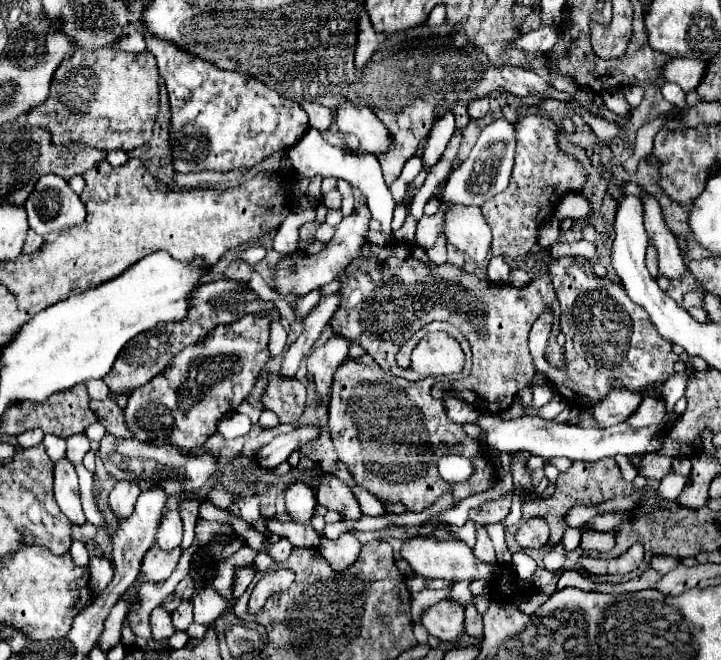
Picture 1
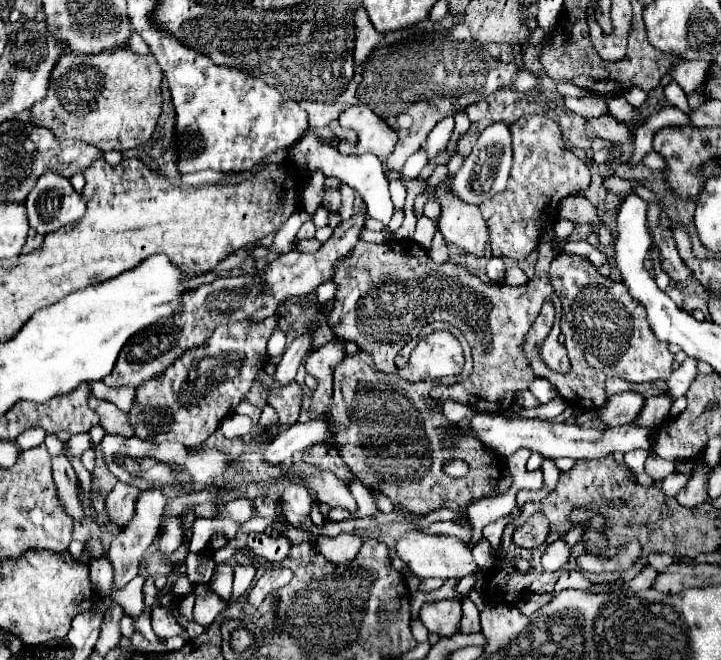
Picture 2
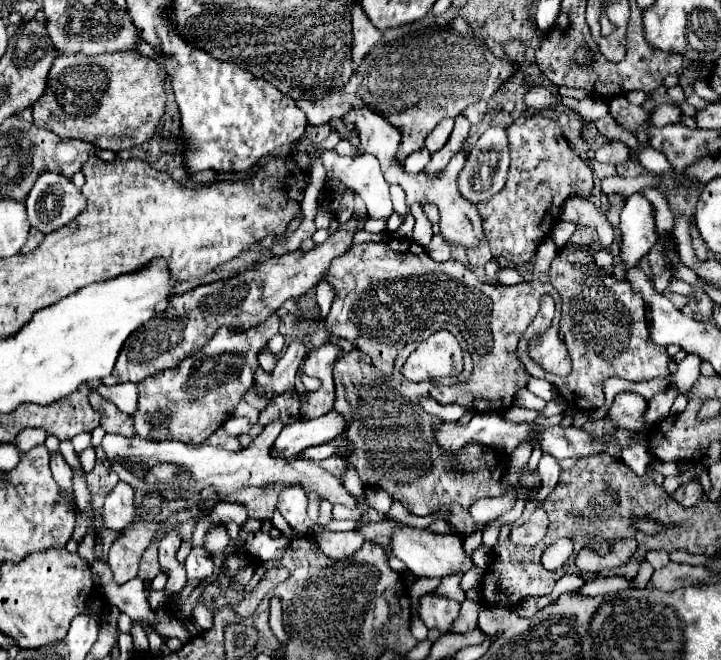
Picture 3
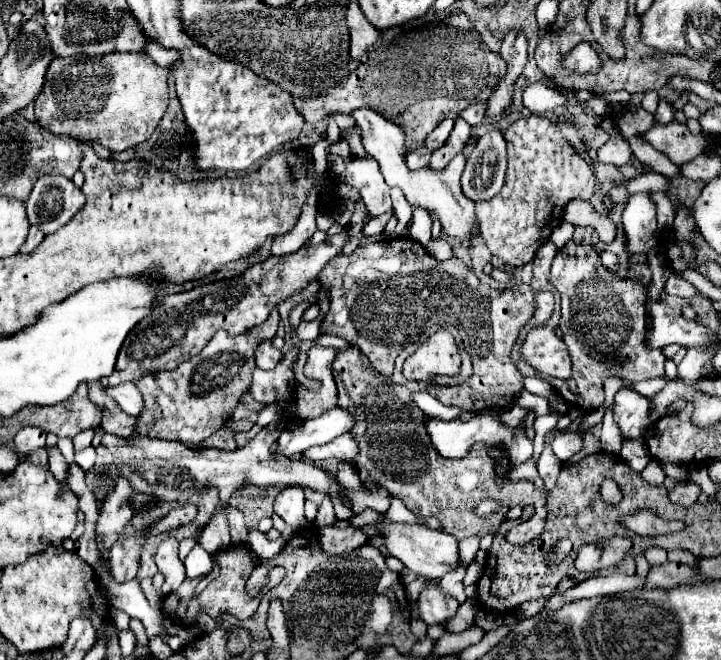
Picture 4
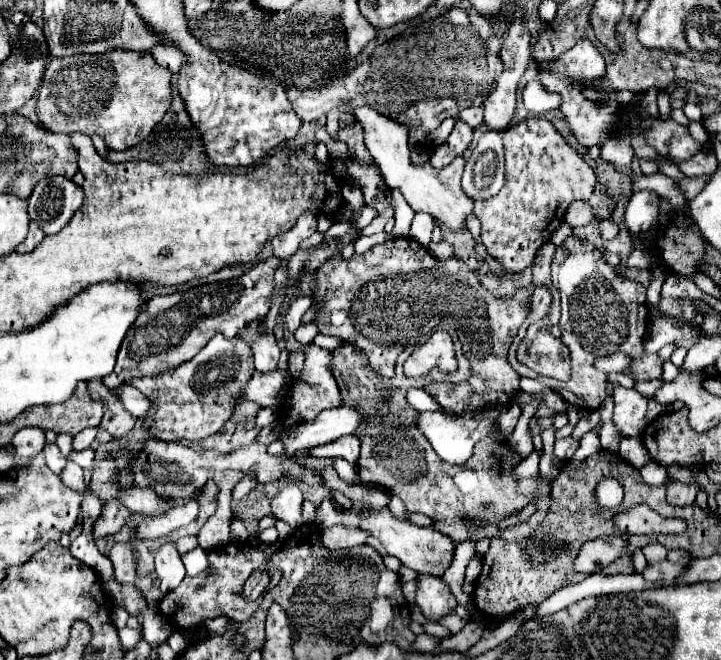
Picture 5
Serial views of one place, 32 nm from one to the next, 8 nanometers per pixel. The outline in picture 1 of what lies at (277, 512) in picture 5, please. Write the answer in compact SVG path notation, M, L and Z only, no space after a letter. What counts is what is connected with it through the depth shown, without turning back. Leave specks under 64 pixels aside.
M294 482L286 488L286 510L292 522L296 524L310 524L312 512L316 506L316 496L310 486L304 482Z

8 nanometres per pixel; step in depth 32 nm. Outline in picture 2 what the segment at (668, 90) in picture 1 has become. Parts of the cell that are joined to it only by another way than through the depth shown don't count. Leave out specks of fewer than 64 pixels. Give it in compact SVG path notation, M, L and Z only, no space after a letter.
M676 82L670 84L670 86L666 86L666 88L664 88L664 94L666 94L666 100L668 100L672 106L678 106L684 114L690 114L690 112L692 112L692 108L690 108L688 102L686 102L684 90L682 90Z

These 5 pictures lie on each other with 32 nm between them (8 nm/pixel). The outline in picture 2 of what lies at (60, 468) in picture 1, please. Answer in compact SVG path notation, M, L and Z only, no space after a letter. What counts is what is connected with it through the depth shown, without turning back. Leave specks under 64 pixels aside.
M60 454L60 456L52 458L52 476L54 476L54 484L56 484L56 490L58 490L60 504L64 504L66 512L76 522L80 522L84 518L84 510L82 510L80 500L78 500L78 488L76 488L78 478L76 478L76 472L70 466L66 456Z

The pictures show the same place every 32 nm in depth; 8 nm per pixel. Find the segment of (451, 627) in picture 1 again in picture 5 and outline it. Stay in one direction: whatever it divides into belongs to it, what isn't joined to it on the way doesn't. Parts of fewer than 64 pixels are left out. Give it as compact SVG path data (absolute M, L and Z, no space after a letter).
M418 574L416 582L416 604L422 608L428 620L438 620L440 616L452 612L452 608L456 606L456 598L440 576Z

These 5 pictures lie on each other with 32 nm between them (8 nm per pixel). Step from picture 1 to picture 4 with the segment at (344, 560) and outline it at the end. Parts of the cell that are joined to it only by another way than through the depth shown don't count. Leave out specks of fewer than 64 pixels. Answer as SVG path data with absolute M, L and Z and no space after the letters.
M324 528L320 532L320 544L328 554L346 554L362 546L368 540L368 534L360 528Z

